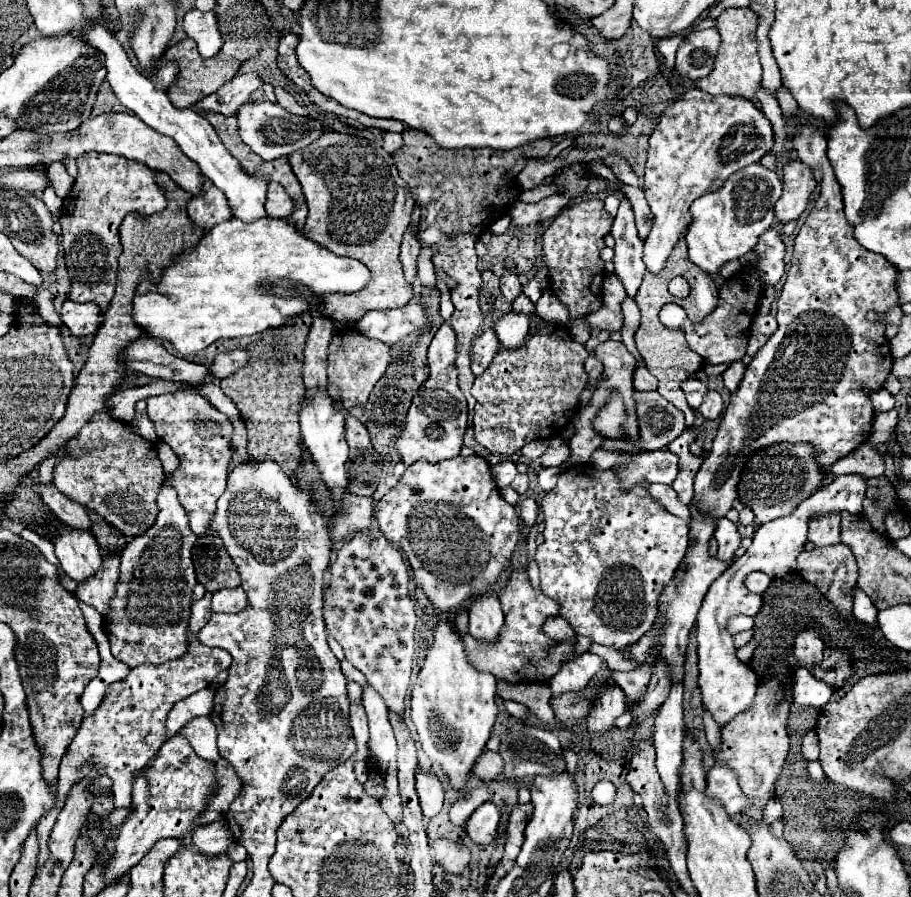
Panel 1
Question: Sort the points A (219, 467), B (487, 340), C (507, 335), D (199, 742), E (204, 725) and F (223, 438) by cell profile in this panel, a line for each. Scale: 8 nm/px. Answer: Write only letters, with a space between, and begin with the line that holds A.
A F
B
C
D E

